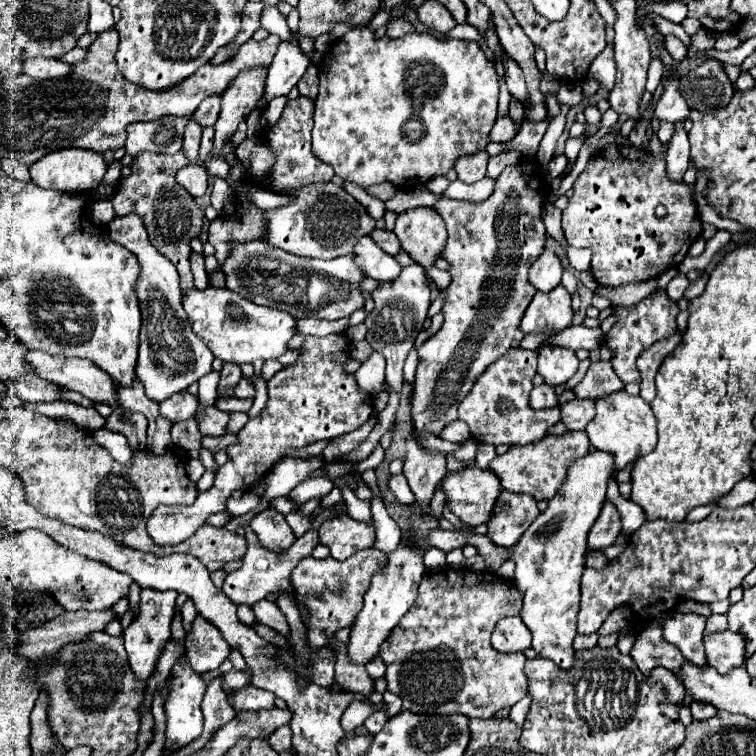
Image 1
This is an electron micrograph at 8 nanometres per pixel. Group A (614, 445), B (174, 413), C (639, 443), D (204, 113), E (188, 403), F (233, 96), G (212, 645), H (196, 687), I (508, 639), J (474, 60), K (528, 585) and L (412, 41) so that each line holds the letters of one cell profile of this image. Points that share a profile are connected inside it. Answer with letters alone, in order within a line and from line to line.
A C
B E
D
F
G
H
I
J L
K

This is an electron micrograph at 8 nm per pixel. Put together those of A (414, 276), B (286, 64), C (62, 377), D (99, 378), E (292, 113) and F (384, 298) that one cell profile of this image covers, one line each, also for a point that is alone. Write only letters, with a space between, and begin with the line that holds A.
A F
B
C D
E

